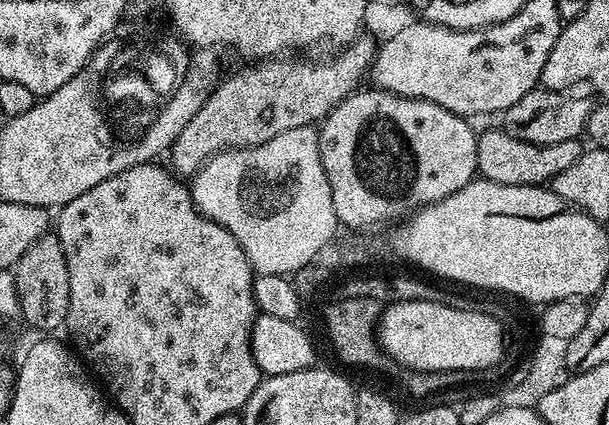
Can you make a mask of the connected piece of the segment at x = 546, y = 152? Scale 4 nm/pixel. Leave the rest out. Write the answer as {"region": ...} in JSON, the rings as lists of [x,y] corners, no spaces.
{"region":[[[501,127],[489,129],[486,133],[481,131],[477,133],[477,171],[484,180],[494,181],[495,183],[544,186],[546,183],[552,182],[553,177],[559,175],[559,171],[567,171],[567,167],[571,167],[571,163],[575,163],[575,159],[579,159],[579,155],[583,151],[583,145],[581,144],[582,142],[578,139],[567,139],[567,143],[536,145],[509,136]]]}

